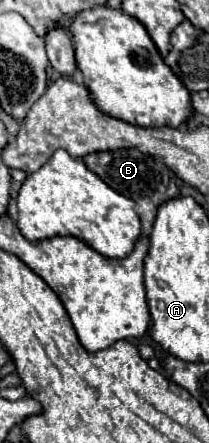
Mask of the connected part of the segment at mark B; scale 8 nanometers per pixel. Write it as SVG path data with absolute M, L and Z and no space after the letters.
M120 148L120 150L106 150L106 152L94 152L82 158L84 164L98 174L110 188L116 192L124 194L126 198L138 200L142 196L152 196L156 188L160 186L160 172L162 172L162 162L154 156L142 154L138 148Z

